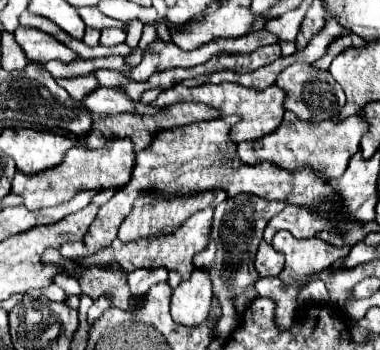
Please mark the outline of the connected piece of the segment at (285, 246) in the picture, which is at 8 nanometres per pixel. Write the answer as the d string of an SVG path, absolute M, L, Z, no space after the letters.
M279 231L273 237L271 245L285 255L285 265L279 275L285 285L301 283L305 277L319 273L325 267L331 267L335 261L345 257L351 249L349 245L335 247L319 237L297 239L287 231Z

